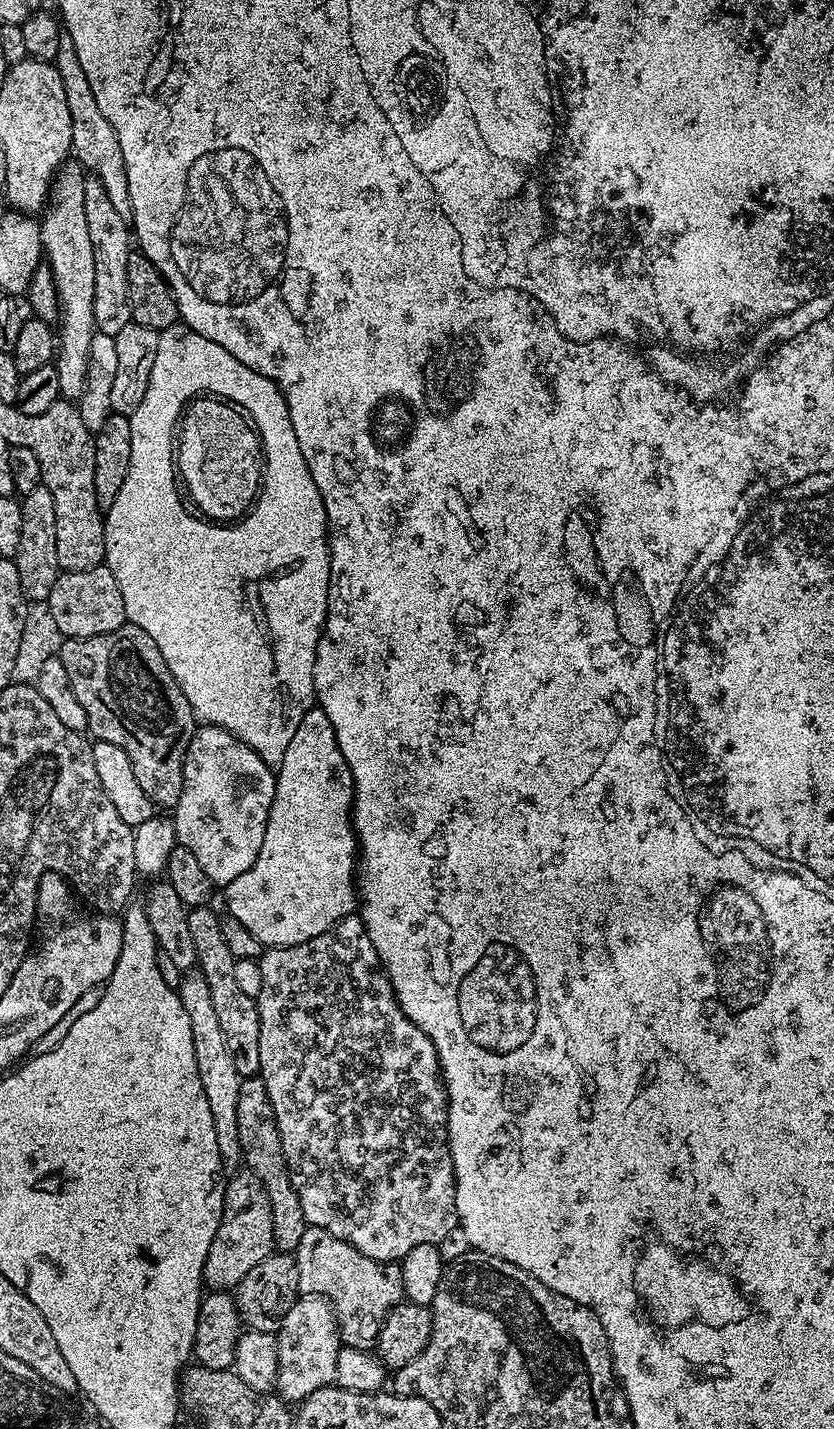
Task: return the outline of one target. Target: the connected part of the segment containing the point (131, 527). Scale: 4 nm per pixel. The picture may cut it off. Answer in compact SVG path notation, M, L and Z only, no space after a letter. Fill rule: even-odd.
M177 322L172 327L165 328L158 338L158 354L154 354L154 370L150 370L150 386L146 386L146 398L142 398L138 410L134 410L134 414L130 417L130 470L126 470L126 482L122 482L122 490L118 490L118 498L114 498L114 502L104 512L104 564L114 574L114 582L118 582L118 590L122 590L122 602L127 623L146 630L146 634L150 634L150 638L154 638L154 646L158 646L158 650L162 650L162 658L166 658L166 666L170 666L170 674L174 674L182 694L186 694L186 702L190 702L192 715L196 717L197 721L225 728L227 732L234 734L239 740L246 742L246 746L250 746L260 756L263 756L269 766L280 765L281 755L286 754L286 746L290 746L290 738L294 738L294 730L298 730L298 722L302 722L305 711L313 707L316 700L314 658L316 657L316 647L320 641L320 633L324 627L324 619L328 613L328 587L330 586L328 519L322 502L322 494L318 494L318 490L274 490L288 482L288 474L278 474L278 472L305 472L308 469L306 458L302 458L302 454L282 454L286 450L278 450L294 439L294 422L290 422L289 418L290 410L286 406L286 398L280 393L273 380L250 370L250 366L242 366L242 362L238 362L238 358L234 358L234 354L230 354L230 350L222 350L222 346L218 346L218 342L210 342L210 338L202 338L202 334L191 331L183 322ZM236 400L240 400L240 404L248 404L248 408L252 408L252 416L256 416L256 424L260 424L260 426L248 426L240 418L240 414L236 410Z

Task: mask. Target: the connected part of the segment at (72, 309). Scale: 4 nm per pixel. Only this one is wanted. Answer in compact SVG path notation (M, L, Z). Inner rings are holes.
M66 162L56 171L52 188L48 191L48 202L39 221L43 259L52 271L56 297L60 303L58 309L58 351L54 363L58 370L60 395L69 402L79 401L86 386L86 370L90 362L90 342L96 333L94 322L94 246L90 246L90 229L86 226L86 193L82 190L86 179L86 169L79 162Z

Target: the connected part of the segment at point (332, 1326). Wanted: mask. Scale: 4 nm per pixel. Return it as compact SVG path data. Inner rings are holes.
M301 1295L290 1306L278 1333L278 1374L275 1391L285 1401L305 1400L314 1390L331 1385L336 1379L341 1350L340 1323L331 1304L320 1296Z

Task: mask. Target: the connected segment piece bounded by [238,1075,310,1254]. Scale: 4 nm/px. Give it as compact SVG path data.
M259 1075L243 1077L238 1086L238 1142L242 1146L243 1163L260 1179L262 1186L266 1186L274 1218L275 1251L295 1253L298 1242L302 1242L302 1234L310 1226L302 1214L302 1202L298 1202L298 1194L290 1182L274 1106L270 1106L270 1094L266 1094L266 1086Z

